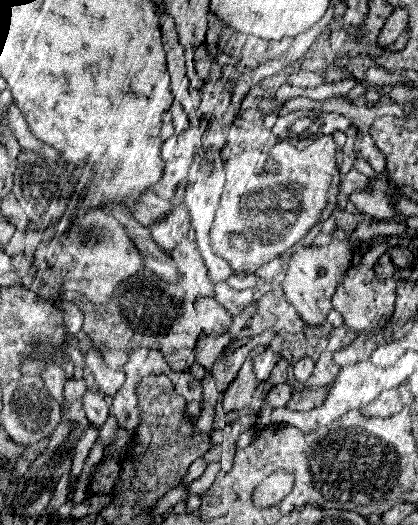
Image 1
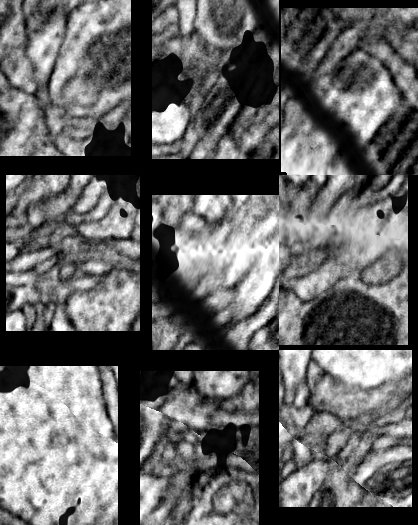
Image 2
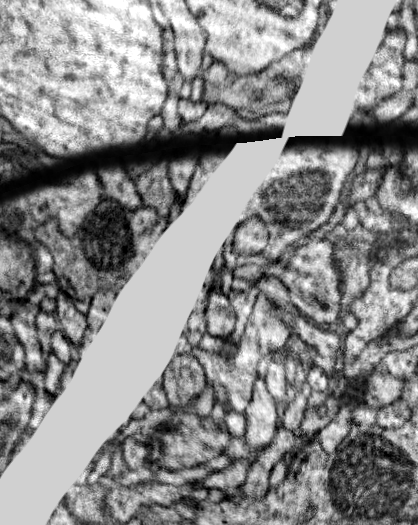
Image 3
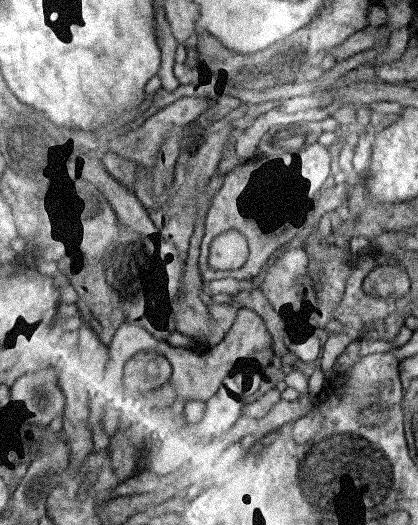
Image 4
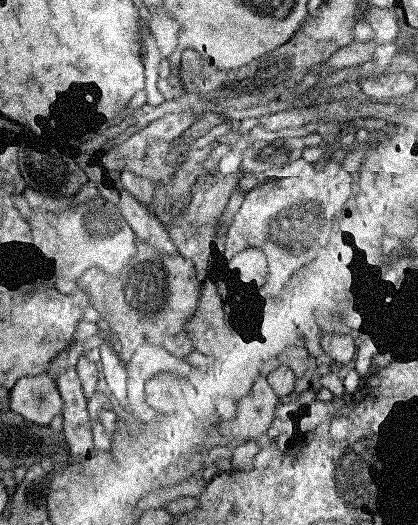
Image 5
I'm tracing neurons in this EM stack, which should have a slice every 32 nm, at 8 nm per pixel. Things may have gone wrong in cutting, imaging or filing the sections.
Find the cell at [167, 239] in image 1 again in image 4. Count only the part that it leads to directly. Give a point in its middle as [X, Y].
[152, 185]

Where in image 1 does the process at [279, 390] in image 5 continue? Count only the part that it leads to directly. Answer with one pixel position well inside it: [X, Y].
[263, 365]

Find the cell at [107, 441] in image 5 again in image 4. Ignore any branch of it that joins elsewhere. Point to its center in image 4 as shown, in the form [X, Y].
[101, 440]

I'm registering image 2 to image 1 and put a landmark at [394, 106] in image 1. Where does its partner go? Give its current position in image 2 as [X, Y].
[89, 278]

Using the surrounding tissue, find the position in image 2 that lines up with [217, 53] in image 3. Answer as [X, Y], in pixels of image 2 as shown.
[324, 365]

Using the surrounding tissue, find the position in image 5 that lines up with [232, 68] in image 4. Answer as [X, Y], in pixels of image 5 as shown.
[216, 85]

